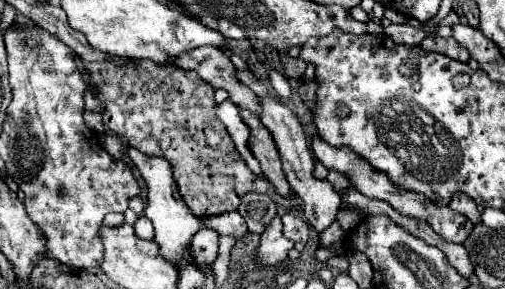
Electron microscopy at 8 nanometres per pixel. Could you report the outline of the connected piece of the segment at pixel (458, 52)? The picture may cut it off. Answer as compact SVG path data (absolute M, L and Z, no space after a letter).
M429 35L429 37L425 37L425 39L421 41L421 47L423 47L425 51L435 51L435 53L447 55L447 57L451 57L451 59L455 59L455 61L461 61L461 63L467 63L467 61L469 61L469 51L467 51L463 45L459 45L453 37L443 39L443 37L433 37L433 35Z

